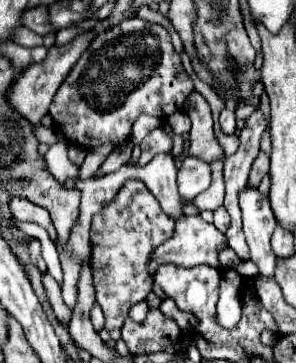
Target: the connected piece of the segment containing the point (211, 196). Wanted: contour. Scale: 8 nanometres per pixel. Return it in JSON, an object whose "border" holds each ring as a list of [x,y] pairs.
{"border":[[[221,160],[211,162],[211,170],[213,170],[213,182],[211,182],[211,186],[193,200],[193,206],[199,212],[203,212],[203,210],[217,210],[223,204],[223,194],[225,194],[223,162]]]}

